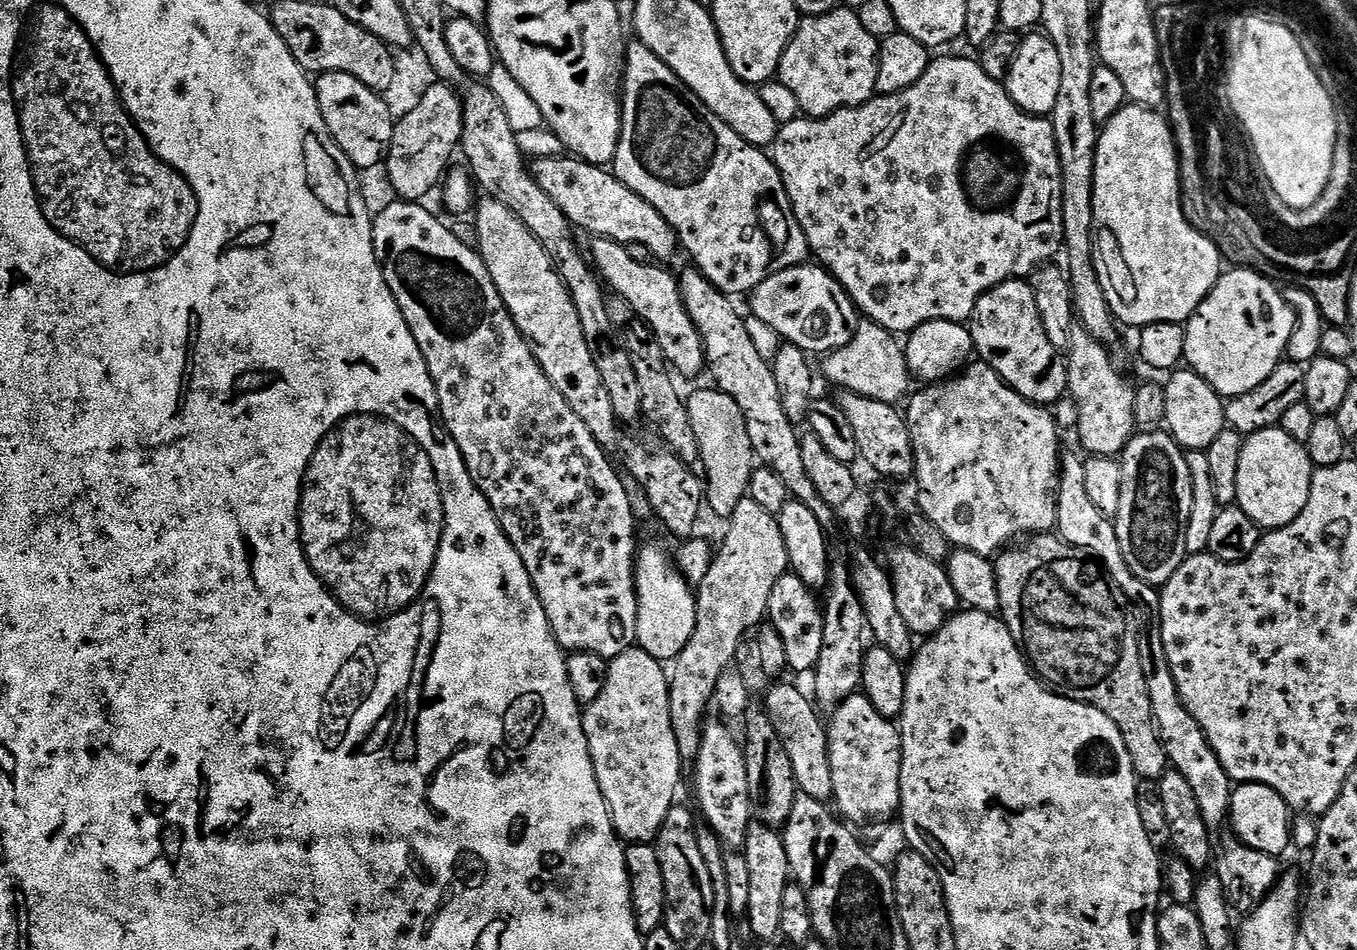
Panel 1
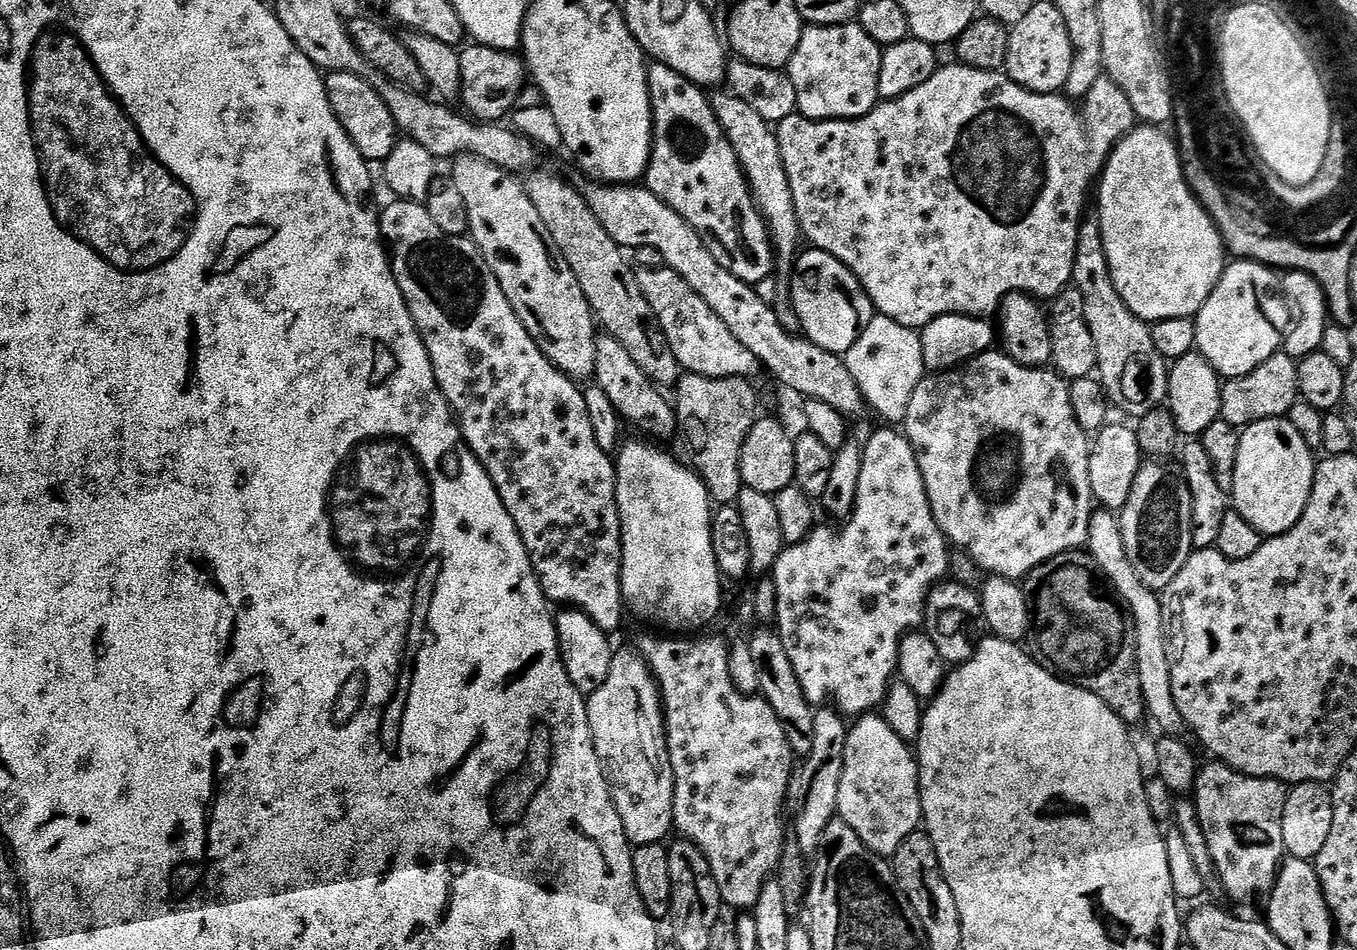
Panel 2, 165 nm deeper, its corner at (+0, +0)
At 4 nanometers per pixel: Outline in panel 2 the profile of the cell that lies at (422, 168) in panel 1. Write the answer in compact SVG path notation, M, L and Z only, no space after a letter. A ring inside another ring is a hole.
M473 43L471 47L459 53L458 96L459 99L464 99L463 111L476 122L503 121L513 111L516 95L524 84L524 76L526 80L525 65L521 57L511 51L490 49L484 44L477 43Z

